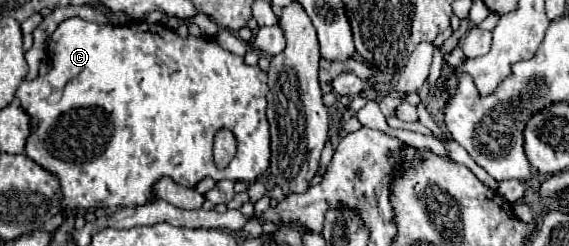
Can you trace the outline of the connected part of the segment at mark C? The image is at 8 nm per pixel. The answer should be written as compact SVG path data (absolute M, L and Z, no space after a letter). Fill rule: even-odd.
M69 17L51 35L49 59L51 59L51 71L45 75L39 75L35 81L21 83L17 89L17 99L21 101L21 109L31 117L31 127L33 127L35 137L39 137L37 139L39 145L57 159L63 159L63 161L73 159L73 163L79 167L79 191L81 193L79 191L63 193L63 203L61 203L63 217L73 217L77 211L87 211L93 207L95 209L97 207L103 207L103 209L107 209L107 207L141 207L145 203L151 203L153 187L163 177L171 177L177 185L195 189L195 185L205 177L213 177L217 181L229 179L229 181L253 183L257 177L261 177L269 171L269 123L265 119L267 73L261 71L259 65L245 65L243 57L229 53L215 39L195 37L195 35L189 35L187 39L183 39L165 25L147 25L145 21L133 21L131 25L129 23L99 25L99 23L83 21L79 17ZM219 129L229 129L237 139L237 153L225 169L215 167L215 161L213 161L213 139Z

